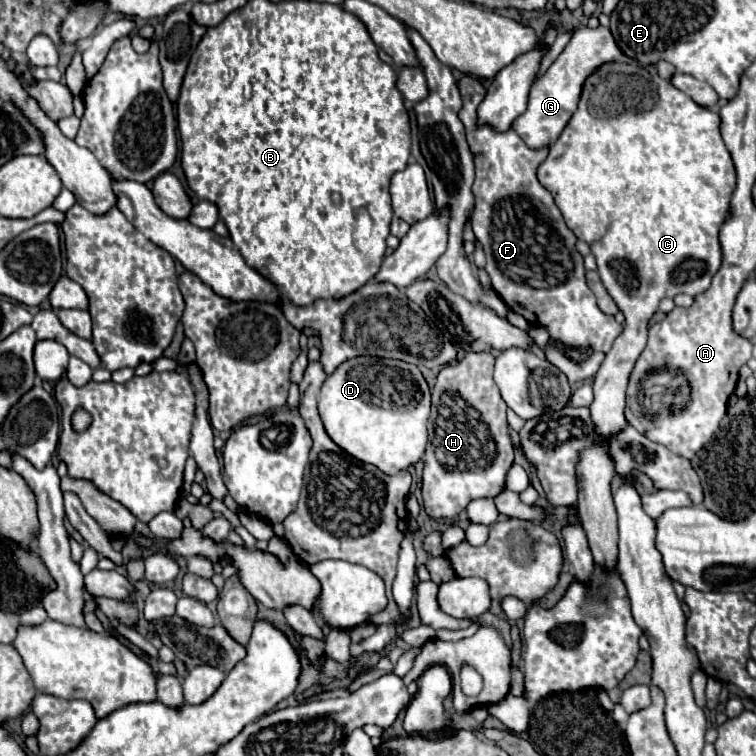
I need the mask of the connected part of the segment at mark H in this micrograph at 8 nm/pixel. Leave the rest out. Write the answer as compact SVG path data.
M467 353L463 361L445 365L439 375L437 383L431 389L433 407L429 419L431 441L425 451L425 469L423 469L423 503L429 517L457 517L469 501L479 497L497 497L505 489L505 475L513 463L513 443L509 437L507 427L507 405L499 395L499 389L493 381L493 355L491 353Z

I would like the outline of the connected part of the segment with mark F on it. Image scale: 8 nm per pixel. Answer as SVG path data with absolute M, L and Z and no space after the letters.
M463 77L459 81L459 91L463 99L461 121L467 129L467 143L475 159L475 183L471 189L475 197L473 231L485 249L485 255L487 255L485 271L489 273L493 289L511 307L511 311L523 315L531 325L547 327L551 333L551 339L561 339L569 345L591 347L593 351L609 351L613 341L621 335L623 325L617 323L611 315L605 315L597 307L597 301L585 283L583 257L575 249L577 237L565 225L551 193L537 179L537 167L545 161L549 147L529 149L521 141L521 137L513 133L513 129L505 133L495 133L489 127L477 127L475 109L485 97L485 87L475 77Z

